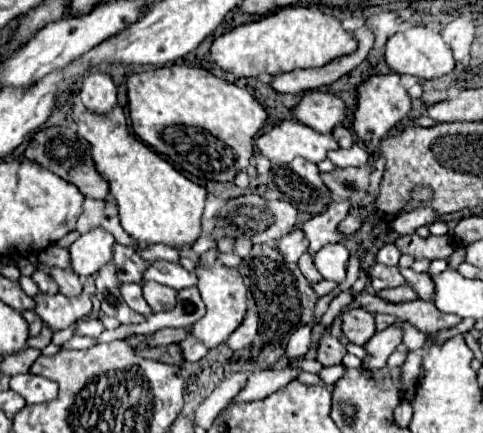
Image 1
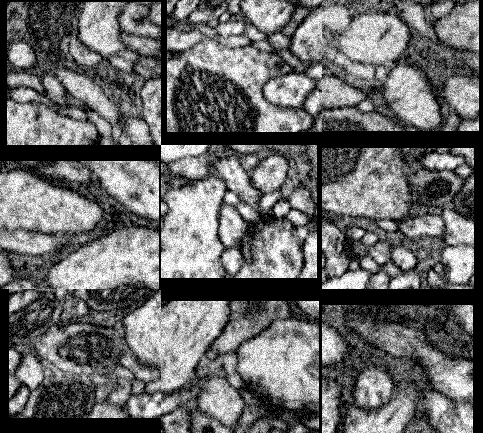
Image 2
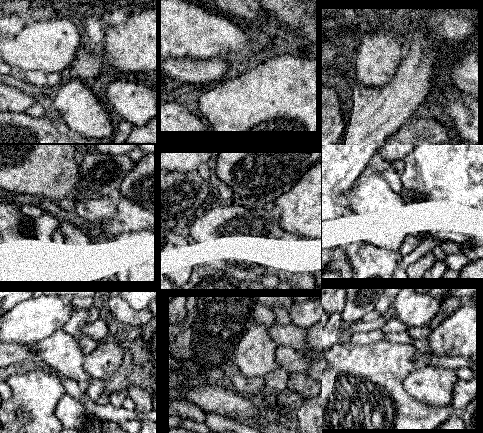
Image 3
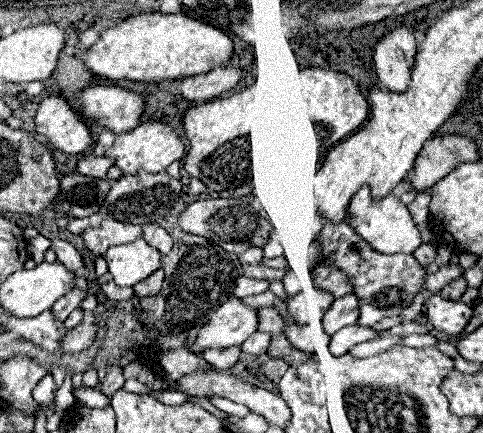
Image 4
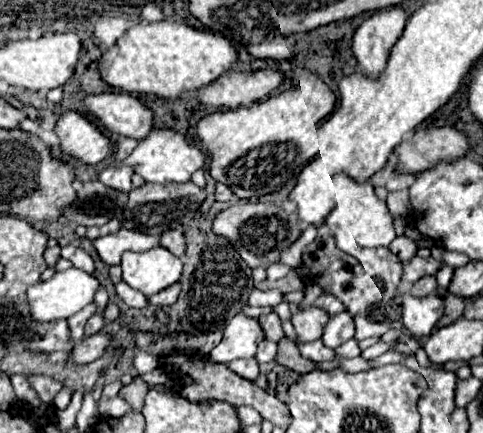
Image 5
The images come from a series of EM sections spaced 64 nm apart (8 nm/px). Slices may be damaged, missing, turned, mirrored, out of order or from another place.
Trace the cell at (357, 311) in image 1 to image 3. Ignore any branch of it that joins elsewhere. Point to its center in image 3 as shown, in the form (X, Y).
(100, 365)

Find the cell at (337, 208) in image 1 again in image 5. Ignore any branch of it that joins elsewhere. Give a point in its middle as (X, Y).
(110, 248)

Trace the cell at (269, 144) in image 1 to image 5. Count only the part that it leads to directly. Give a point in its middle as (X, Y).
(166, 157)

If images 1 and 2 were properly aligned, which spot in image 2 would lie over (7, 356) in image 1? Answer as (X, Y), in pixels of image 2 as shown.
(320, 54)

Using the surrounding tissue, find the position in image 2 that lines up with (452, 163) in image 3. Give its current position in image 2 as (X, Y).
(289, 359)

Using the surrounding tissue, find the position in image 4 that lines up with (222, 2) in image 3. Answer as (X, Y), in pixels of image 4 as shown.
(226, 17)

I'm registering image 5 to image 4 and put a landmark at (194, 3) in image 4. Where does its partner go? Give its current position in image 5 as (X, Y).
(202, 13)

